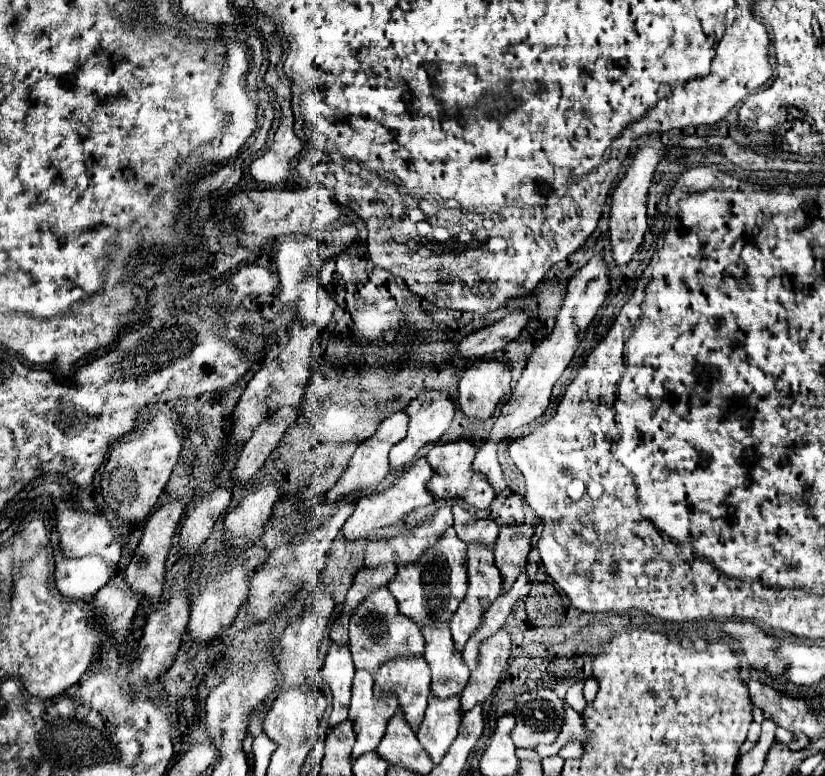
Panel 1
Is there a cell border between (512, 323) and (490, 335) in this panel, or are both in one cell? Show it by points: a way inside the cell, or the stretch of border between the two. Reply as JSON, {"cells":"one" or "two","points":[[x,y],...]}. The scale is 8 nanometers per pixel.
{"cells":"one","points":[[502,331]]}

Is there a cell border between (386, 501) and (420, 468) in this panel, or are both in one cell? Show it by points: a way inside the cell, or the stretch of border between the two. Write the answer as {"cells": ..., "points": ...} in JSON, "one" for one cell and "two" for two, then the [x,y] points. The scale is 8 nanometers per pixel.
{"cells":"one","points":[[407,490]]}

